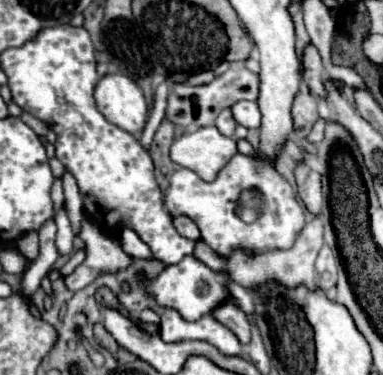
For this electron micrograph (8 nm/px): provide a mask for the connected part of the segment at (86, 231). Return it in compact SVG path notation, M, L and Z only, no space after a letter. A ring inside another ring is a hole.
M83 218L81 224L81 240L85 242L85 260L83 264L79 264L75 268L75 272L71 276L65 278L65 284L69 290L81 290L87 284L91 284L97 276L107 274L107 272L117 272L117 270L125 270L125 266L133 264L133 256L125 254L123 248L109 238L107 234L103 234L97 224L93 224L91 220Z

